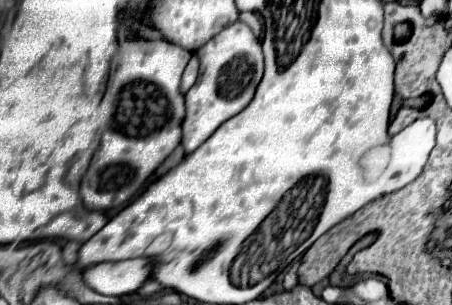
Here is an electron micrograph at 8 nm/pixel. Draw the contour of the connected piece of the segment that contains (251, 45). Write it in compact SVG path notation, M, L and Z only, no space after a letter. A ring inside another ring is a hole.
M235 21L209 39L201 49L195 51L199 57L199 77L185 95L185 119L183 119L183 141L185 153L195 151L223 121L237 115L253 99L255 87L263 77L263 53L259 39L243 21Z

